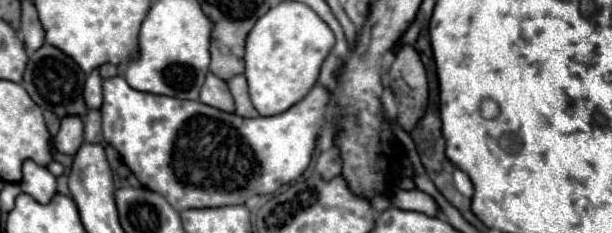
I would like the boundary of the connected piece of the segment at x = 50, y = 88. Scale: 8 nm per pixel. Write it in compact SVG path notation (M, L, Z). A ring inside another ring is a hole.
M43 45L39 47L27 61L25 73L23 73L23 87L31 95L31 99L41 107L41 109L51 109L59 119L65 117L85 117L87 115L87 103L83 97L83 87L85 87L85 73L83 69L63 51L59 51L53 45Z

